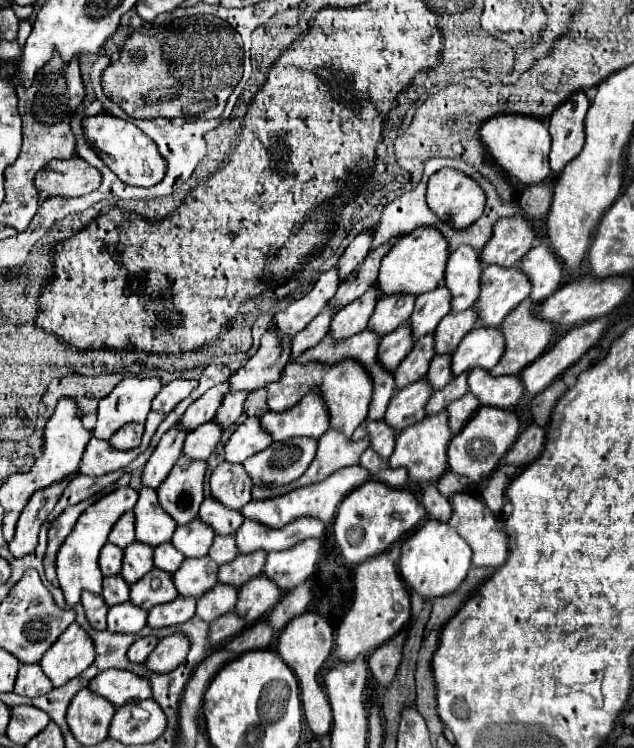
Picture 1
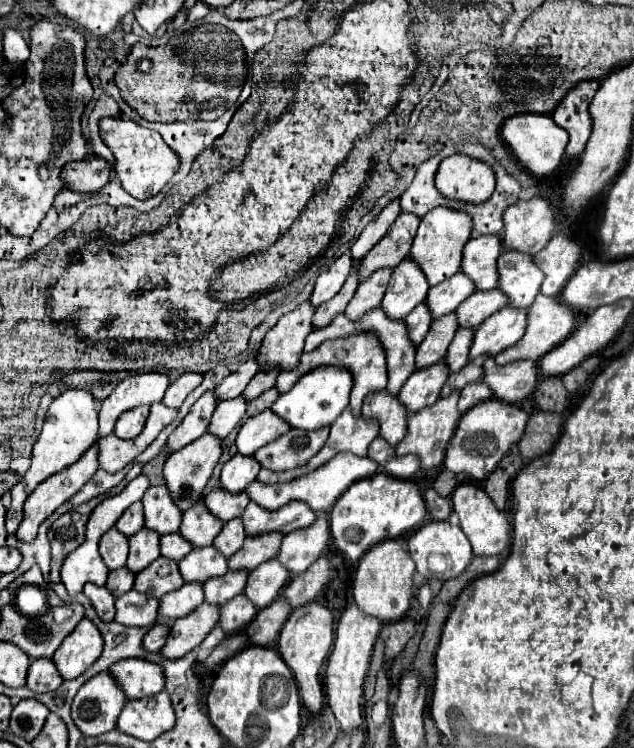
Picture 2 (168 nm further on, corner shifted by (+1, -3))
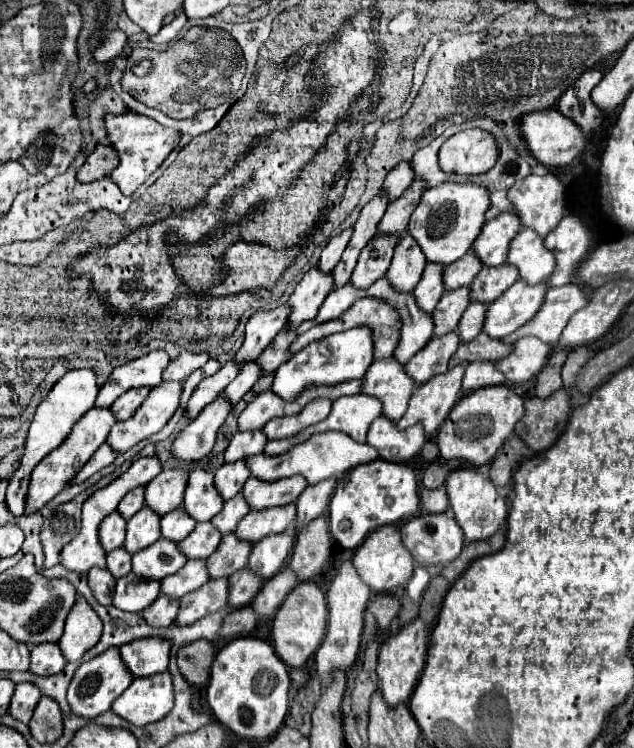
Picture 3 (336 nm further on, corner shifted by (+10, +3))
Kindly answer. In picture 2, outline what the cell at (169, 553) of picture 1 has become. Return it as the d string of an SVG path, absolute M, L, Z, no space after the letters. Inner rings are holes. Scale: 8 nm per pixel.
M173 532L169 536L161 536L161 556L179 562L181 558L187 556L191 550L191 544L185 544L185 538L179 532Z

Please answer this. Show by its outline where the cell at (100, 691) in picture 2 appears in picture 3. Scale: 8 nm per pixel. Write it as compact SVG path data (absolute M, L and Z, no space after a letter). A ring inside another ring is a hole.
M112 646L106 652L98 654L96 658L84 662L76 670L76 674L74 674L72 682L70 682L70 688L68 688L70 708L72 708L74 714L80 714L80 716L92 720L92 718L104 714L106 710L110 710L112 702L132 684L132 680L134 680L134 676L130 674L128 666L124 664L124 660L120 656L120 648Z

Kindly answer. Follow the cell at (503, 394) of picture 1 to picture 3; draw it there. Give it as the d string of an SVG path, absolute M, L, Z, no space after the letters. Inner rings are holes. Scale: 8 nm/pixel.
M534 336L520 338L514 344L514 352L498 360L496 368L504 372L508 384L520 384L538 376L538 372L548 362L552 350L554 350L552 344L546 344Z

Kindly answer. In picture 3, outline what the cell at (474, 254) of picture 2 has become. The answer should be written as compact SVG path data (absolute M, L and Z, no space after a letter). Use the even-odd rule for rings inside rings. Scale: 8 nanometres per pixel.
M504 212L486 222L480 238L474 242L474 252L482 258L486 266L500 266L508 260L508 250L512 238L520 232L522 222L516 212Z

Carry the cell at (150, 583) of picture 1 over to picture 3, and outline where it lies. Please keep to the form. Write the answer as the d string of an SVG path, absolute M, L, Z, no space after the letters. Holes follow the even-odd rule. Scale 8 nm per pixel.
M160 538L132 556L132 572L148 580L162 580L178 572L184 564L186 556L180 552L178 544L168 538Z

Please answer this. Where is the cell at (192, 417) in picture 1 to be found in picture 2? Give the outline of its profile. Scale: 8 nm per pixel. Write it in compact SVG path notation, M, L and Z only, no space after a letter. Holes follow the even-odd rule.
M249 358L247 362L243 362L237 372L229 374L229 376L215 388L217 400L231 400L231 398L235 398L235 396L241 396L241 392L245 390L245 386L251 382L251 378L253 378L257 372L259 372L257 358Z

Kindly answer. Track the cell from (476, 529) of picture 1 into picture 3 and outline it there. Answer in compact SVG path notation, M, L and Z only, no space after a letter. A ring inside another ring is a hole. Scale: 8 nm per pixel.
M470 468L454 470L446 480L446 490L448 490L450 506L456 514L456 522L460 524L460 528L464 530L464 534L470 542L490 538L500 528L504 518L508 516L506 500L498 494L492 480L482 472L472 472Z

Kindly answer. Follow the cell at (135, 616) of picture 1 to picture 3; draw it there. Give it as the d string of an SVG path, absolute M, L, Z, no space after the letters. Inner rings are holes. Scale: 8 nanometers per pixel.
M134 572L116 582L114 606L126 612L142 612L160 596L160 582L148 582Z

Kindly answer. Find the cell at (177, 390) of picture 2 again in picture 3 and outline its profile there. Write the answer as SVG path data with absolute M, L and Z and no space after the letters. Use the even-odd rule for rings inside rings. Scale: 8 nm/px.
M184 350L178 354L176 360L172 360L168 364L168 368L164 370L164 380L180 380L184 382L194 370L202 368L208 362L210 354L208 352L190 352Z

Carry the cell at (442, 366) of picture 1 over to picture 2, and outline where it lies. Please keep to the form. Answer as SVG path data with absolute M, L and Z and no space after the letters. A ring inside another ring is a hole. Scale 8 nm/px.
M457 330L453 342L449 344L447 348L447 354L445 354L445 364L451 372L459 372L465 364L467 364L467 354L469 354L469 344L473 342L473 330Z

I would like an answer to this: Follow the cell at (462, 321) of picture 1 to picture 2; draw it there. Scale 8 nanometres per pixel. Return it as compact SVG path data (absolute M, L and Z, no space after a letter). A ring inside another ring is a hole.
M497 288L489 290L489 292L473 292L455 310L457 326L459 328L477 328L485 318L489 318L503 306L505 306L505 296L501 296L501 292L497 292Z

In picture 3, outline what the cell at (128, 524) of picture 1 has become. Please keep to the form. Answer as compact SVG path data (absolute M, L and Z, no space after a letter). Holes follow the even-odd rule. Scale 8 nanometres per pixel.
M138 486L138 488L130 490L130 492L122 498L122 502L120 502L120 506L118 506L120 514L124 514L126 520L130 520L130 518L132 518L138 510L142 510L142 508L144 508L144 486Z

